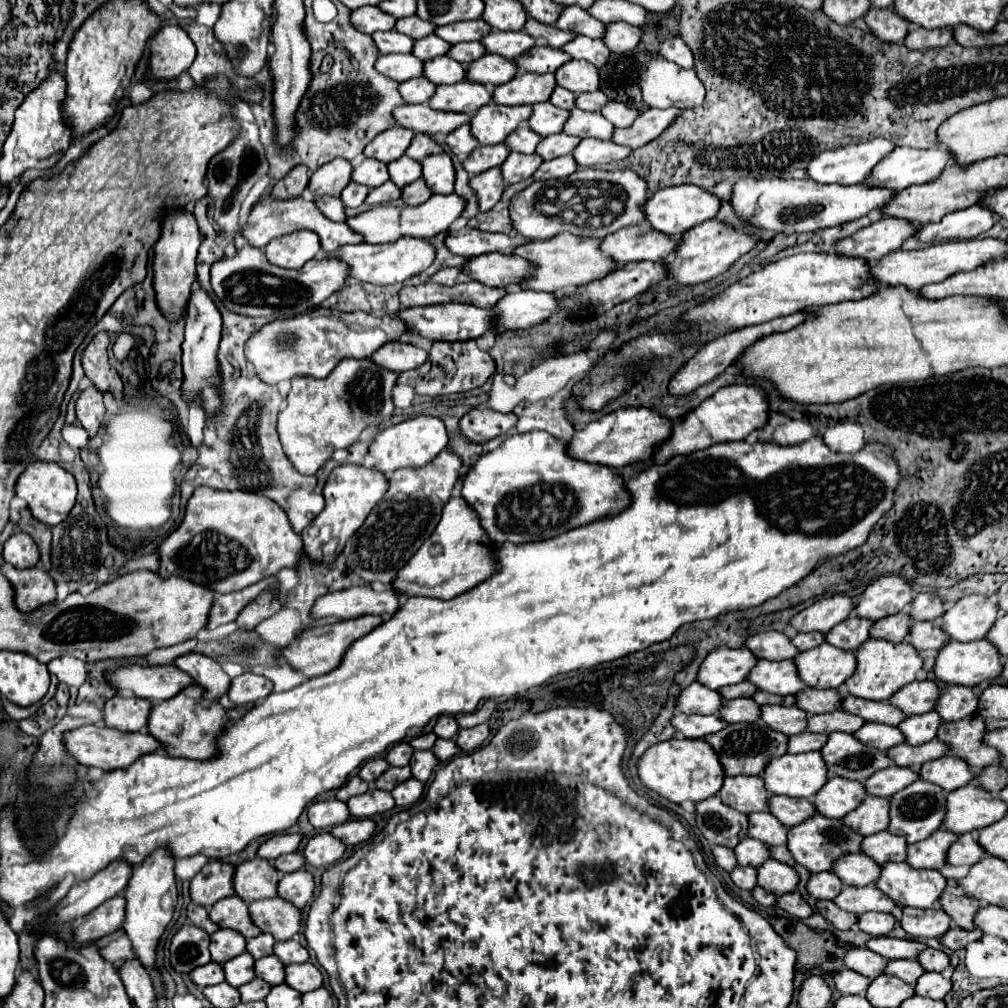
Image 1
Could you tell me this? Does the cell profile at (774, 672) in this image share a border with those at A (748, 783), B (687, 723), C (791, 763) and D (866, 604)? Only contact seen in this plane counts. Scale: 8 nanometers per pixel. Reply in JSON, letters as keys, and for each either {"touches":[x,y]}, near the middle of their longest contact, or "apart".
{"A":"apart","B":"apart","C":"apart","D":"apart"}

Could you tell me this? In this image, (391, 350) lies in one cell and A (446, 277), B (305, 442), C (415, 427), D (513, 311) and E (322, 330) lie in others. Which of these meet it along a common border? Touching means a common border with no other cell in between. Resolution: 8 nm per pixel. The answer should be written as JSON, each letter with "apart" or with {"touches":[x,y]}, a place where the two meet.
{"A":"apart","B":{"touches":[383,367]},"C":"apart","D":"apart","E":{"touches":[382,346]}}

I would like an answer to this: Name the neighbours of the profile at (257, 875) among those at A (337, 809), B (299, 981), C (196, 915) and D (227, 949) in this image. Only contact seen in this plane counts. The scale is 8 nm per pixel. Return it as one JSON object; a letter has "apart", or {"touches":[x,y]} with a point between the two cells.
{"A":"apart","B":"apart","C":"apart","D":"apart"}

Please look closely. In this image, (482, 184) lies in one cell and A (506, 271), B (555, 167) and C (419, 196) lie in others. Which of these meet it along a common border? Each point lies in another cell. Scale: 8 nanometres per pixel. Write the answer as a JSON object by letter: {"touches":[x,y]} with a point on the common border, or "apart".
{"A":"apart","B":"apart","C":"apart"}

